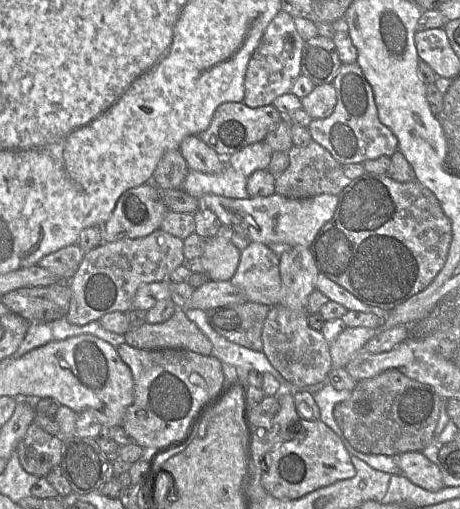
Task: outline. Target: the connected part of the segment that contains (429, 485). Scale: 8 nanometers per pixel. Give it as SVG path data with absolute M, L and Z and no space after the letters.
M421 451L400 453L393 458L401 474L413 484L428 491L439 491L444 488L441 470Z

